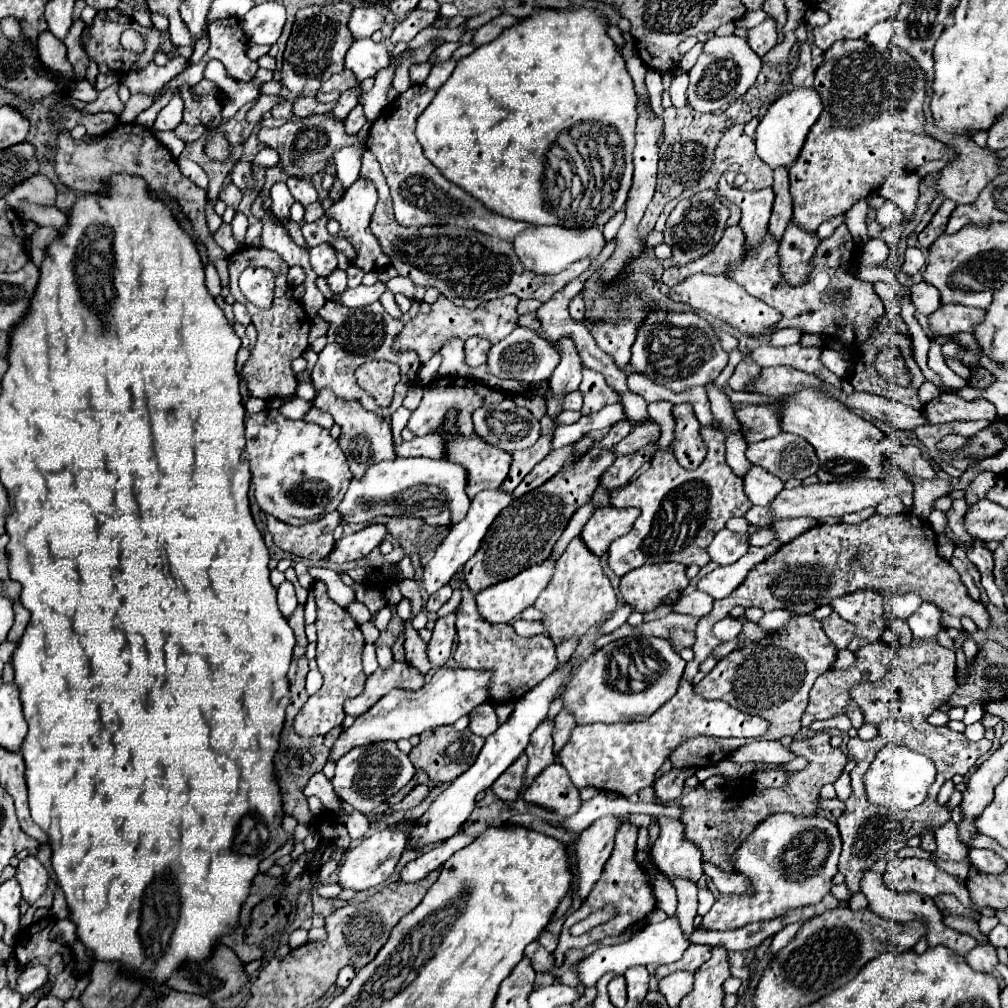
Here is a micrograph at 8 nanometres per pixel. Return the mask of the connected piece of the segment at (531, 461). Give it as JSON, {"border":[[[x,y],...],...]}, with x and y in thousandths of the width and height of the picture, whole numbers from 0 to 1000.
{"border":[[[550,419],[550,423],[548,423],[548,427],[544,427],[542,431],[538,431],[536,437],[534,437],[528,444],[508,448],[508,462],[506,462],[506,468],[504,468],[502,476],[500,476],[500,480],[496,482],[498,488],[508,488],[508,486],[518,478],[518,474],[520,474],[540,452],[544,452],[544,450],[548,448],[548,429],[550,429],[550,425],[554,425],[552,419]]]}

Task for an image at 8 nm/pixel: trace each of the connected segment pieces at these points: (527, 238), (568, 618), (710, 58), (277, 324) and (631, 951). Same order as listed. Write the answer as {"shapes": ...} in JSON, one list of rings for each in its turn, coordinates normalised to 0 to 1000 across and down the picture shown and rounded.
{"shapes":[[[[526,224],[520,230],[516,230],[516,234],[512,234],[512,238],[508,240],[508,246],[516,256],[516,260],[520,262],[520,266],[534,272],[546,272],[546,270],[556,270],[558,266],[562,266],[571,258],[577,258],[579,254],[583,256],[587,254],[587,258],[591,258],[599,242],[601,242],[599,234],[593,226],[563,228],[556,224]]],[[[573,532],[563,540],[562,548],[552,556],[552,565],[548,569],[548,575],[542,581],[542,585],[536,587],[530,603],[542,609],[540,621],[544,623],[544,629],[550,635],[550,639],[567,631],[575,633],[583,623],[595,619],[595,615],[603,613],[611,605],[611,585],[599,571],[595,554],[589,552]]],[[[706,36],[698,44],[696,54],[692,56],[690,63],[683,71],[683,77],[685,77],[685,83],[681,89],[683,105],[687,105],[692,111],[710,111],[716,105],[728,101],[748,83],[754,71],[752,65],[754,65],[754,58],[750,56],[750,52],[746,52],[742,42],[738,42],[738,38]]],[[[252,246],[252,248],[238,248],[244,250],[248,254],[248,262],[252,264],[262,264],[268,266],[272,270],[272,302],[268,308],[258,308],[248,300],[240,300],[250,315],[250,321],[256,327],[256,337],[252,343],[252,349],[248,353],[248,357],[240,363],[240,375],[244,379],[244,387],[246,393],[254,393],[254,395],[283,395],[292,392],[294,387],[294,379],[292,379],[292,369],[288,365],[288,359],[292,355],[296,355],[304,343],[306,343],[306,327],[308,327],[308,315],[306,313],[296,313],[296,298],[290,294],[290,286],[284,278],[284,270],[286,270],[286,262],[274,252],[268,250],[264,246]]],[[[669,909],[669,911],[661,911],[655,917],[639,919],[635,925],[627,927],[621,935],[615,935],[615,937],[609,937],[609,938],[597,938],[593,942],[589,942],[585,948],[577,950],[567,960],[569,960],[569,964],[573,966],[573,972],[579,978],[591,978],[593,970],[599,968],[601,964],[617,966],[623,958],[629,958],[629,956],[639,956],[639,958],[643,958],[643,956],[651,956],[651,958],[653,956],[665,956],[665,954],[675,952],[681,940],[683,940],[683,933],[679,933],[673,911]]]]}

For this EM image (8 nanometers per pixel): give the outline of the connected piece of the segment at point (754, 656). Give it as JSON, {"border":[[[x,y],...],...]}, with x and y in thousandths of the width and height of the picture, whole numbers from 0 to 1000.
{"border":[[[786,611],[776,623],[754,639],[740,639],[716,653],[704,669],[690,679],[690,688],[702,694],[718,694],[734,706],[754,710],[762,714],[762,726],[758,734],[772,734],[780,728],[788,730],[794,726],[794,712],[802,698],[802,687],[808,675],[819,667],[827,653],[829,643],[819,633],[813,615],[800,611]]]}

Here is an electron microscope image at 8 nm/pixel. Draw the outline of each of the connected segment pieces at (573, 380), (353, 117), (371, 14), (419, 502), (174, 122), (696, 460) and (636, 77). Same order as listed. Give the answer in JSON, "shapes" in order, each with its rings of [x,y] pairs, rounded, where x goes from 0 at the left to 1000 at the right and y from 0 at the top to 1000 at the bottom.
{"shapes":[[[[558,335],[554,337],[556,345],[558,345],[558,357],[554,361],[554,365],[550,367],[548,375],[546,375],[546,395],[542,397],[542,405],[544,405],[544,413],[546,415],[554,415],[554,411],[560,407],[558,405],[558,395],[569,387],[573,387],[573,381],[577,377],[577,357],[567,341],[567,337]]],[[[355,103],[355,105],[343,115],[343,119],[341,119],[341,127],[343,127],[345,133],[355,133],[357,127],[359,127],[361,123],[363,123],[363,115],[361,115],[359,105]]],[[[353,8],[345,22],[345,28],[351,34],[351,38],[367,38],[379,26],[381,14],[377,14],[373,8]]],[[[393,454],[369,460],[369,464],[361,468],[361,474],[347,476],[347,484],[333,506],[337,508],[337,520],[369,520],[377,512],[423,514],[437,510],[442,504],[448,506],[448,520],[456,518],[466,504],[466,494],[462,492],[460,464],[444,456]]],[[[176,93],[157,111],[157,117],[155,117],[151,129],[173,129],[175,125],[179,125],[181,107],[183,107],[183,101],[179,99],[179,95]]],[[[675,401],[667,405],[671,423],[669,423],[669,452],[675,462],[683,466],[690,466],[698,452],[700,452],[700,442],[694,433],[694,419],[690,417],[690,411],[685,401]]],[[[633,56],[621,58],[620,63],[621,67],[623,67],[623,73],[625,73],[627,79],[629,79],[629,85],[631,85],[633,93],[635,93],[635,95],[643,95],[643,93],[641,93],[641,85],[639,85],[639,73],[641,73],[643,67],[641,67],[638,62],[635,62]]]]}

